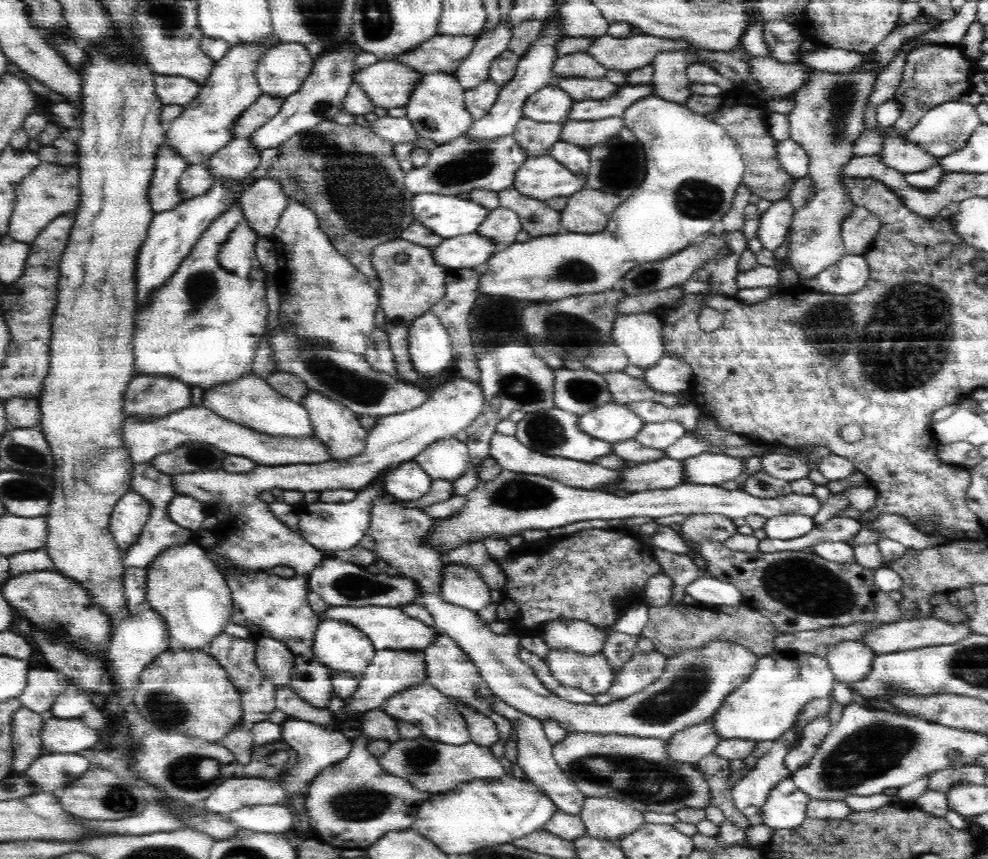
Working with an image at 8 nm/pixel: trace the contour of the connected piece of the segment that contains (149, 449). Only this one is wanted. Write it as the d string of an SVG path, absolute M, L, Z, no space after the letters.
M190 405L187 409L170 416L160 417L156 421L136 420L136 417L125 417L123 424L124 446L128 447L129 457L134 464L150 463L152 458L164 452L172 452L186 442L204 442L226 450L230 454L251 458L258 465L299 465L314 464L333 460L330 447L315 438L290 438L289 436L270 436L256 432L237 422L218 416L204 405Z

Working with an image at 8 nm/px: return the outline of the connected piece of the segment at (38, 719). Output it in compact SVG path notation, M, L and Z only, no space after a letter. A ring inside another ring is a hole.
M24 707L13 714L11 736L14 745L14 770L24 772L44 755L40 742L44 718L48 718L46 714L38 714Z

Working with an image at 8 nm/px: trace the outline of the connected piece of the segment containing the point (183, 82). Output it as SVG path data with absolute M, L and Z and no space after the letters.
M155 74L156 94L162 104L185 106L196 98L202 85L190 78Z

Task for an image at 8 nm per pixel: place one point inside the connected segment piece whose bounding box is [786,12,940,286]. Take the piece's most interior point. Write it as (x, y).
(828, 115)

